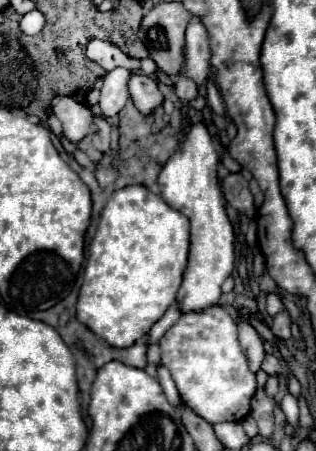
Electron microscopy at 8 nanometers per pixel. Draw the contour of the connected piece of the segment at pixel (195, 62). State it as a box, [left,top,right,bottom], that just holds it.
[185,17,209,87]

